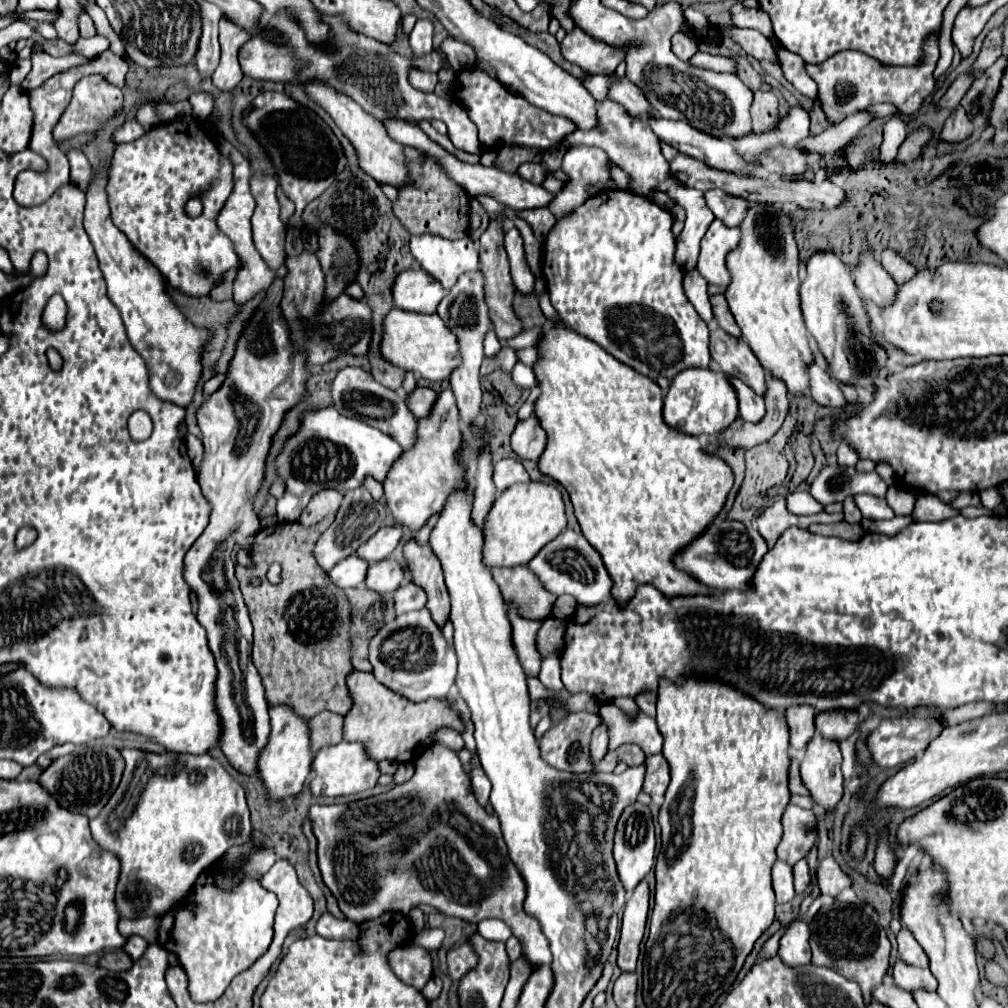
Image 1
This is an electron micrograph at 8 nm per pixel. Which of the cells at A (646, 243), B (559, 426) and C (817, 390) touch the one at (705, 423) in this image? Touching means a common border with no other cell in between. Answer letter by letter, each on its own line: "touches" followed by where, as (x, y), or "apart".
A: touches (689, 368)
B: touches (669, 425)
C: apart

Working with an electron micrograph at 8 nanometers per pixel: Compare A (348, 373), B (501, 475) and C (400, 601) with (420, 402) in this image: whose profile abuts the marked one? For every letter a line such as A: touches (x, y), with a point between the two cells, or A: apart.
A: touches (408, 408)
B: apart
C: apart

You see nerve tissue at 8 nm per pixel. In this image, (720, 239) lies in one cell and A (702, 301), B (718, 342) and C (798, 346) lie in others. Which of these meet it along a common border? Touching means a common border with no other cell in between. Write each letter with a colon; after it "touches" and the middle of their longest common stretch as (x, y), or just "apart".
A: touches (701, 275)
B: apart
C: touches (726, 257)

